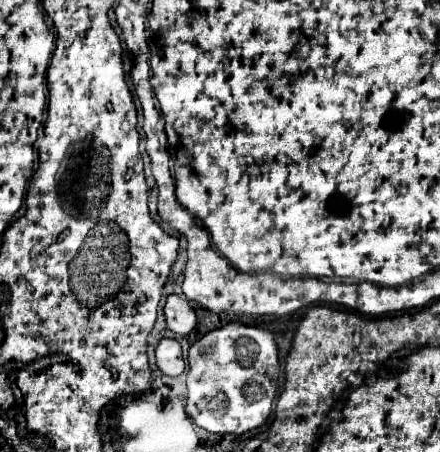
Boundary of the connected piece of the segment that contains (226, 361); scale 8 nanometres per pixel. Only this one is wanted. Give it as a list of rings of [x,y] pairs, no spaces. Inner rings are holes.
[[[227,323],[197,339],[187,355],[187,407],[185,413],[205,431],[243,435],[261,427],[273,409],[275,371],[279,377],[279,351],[273,335],[259,327]]]

